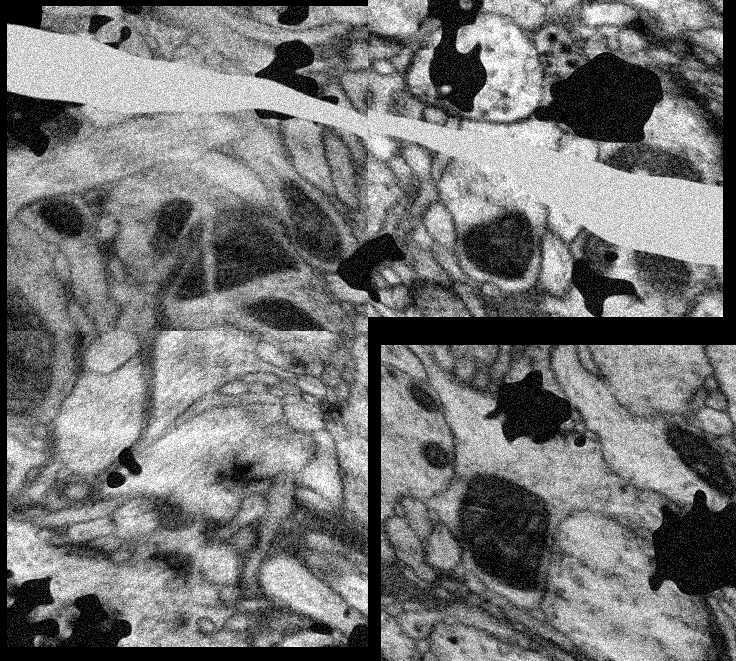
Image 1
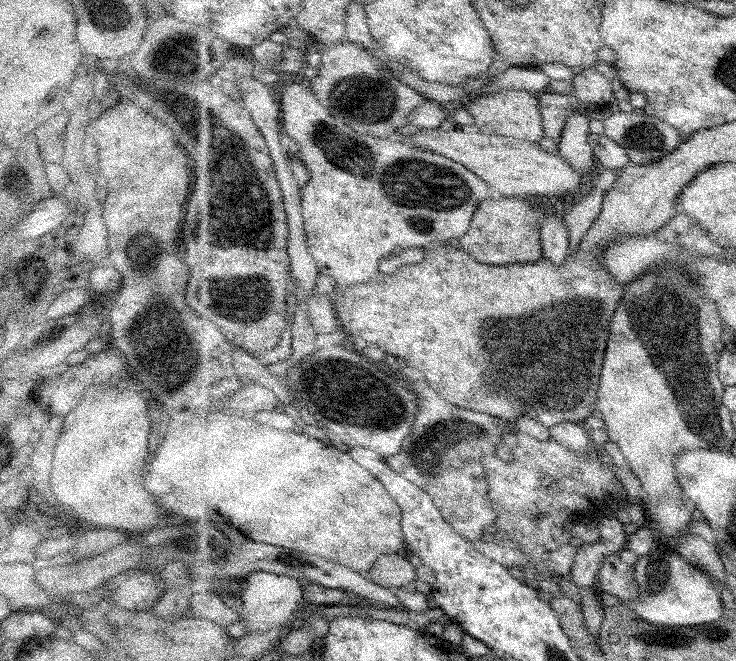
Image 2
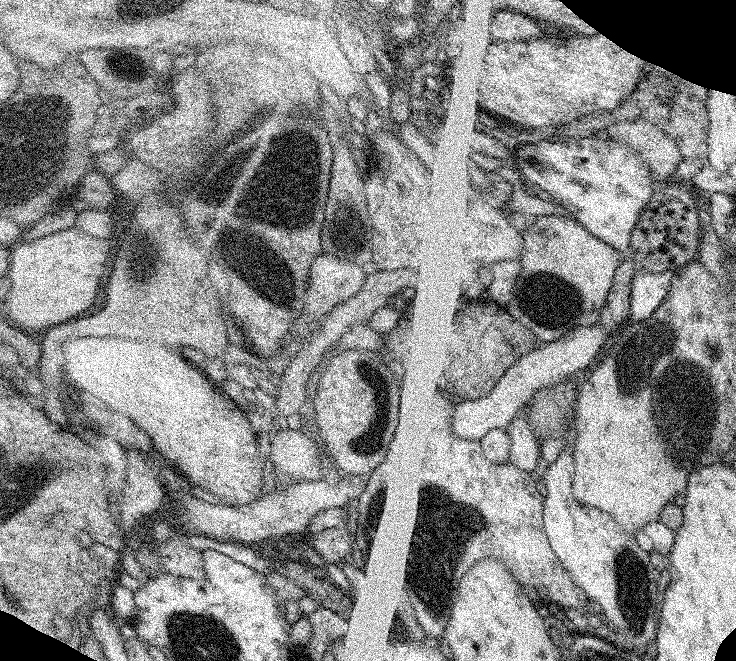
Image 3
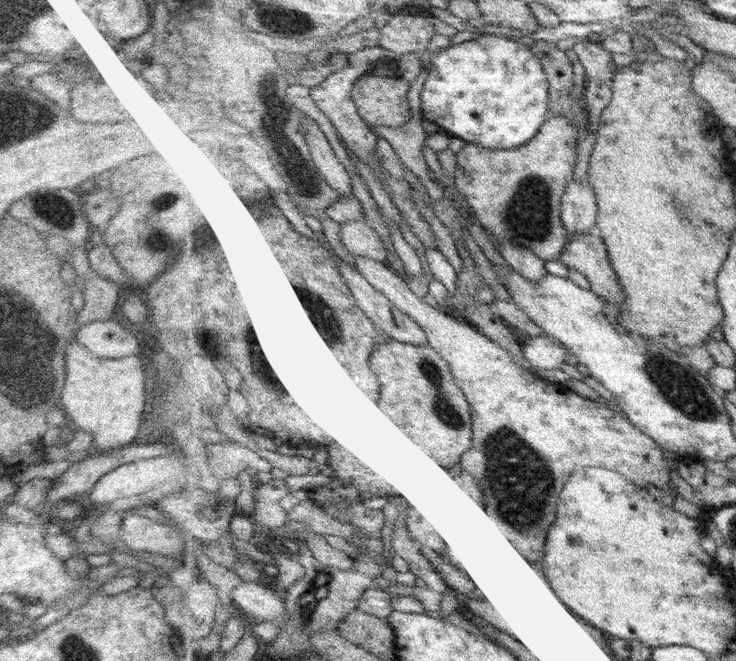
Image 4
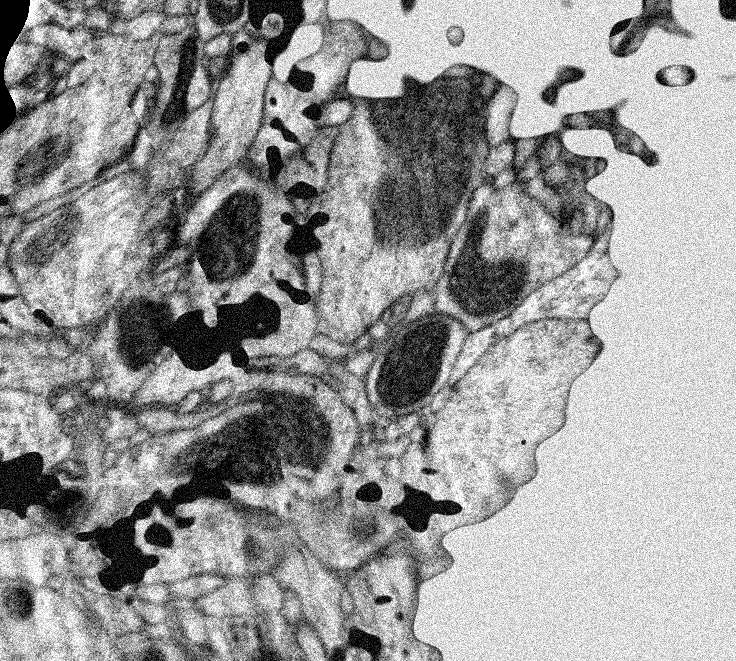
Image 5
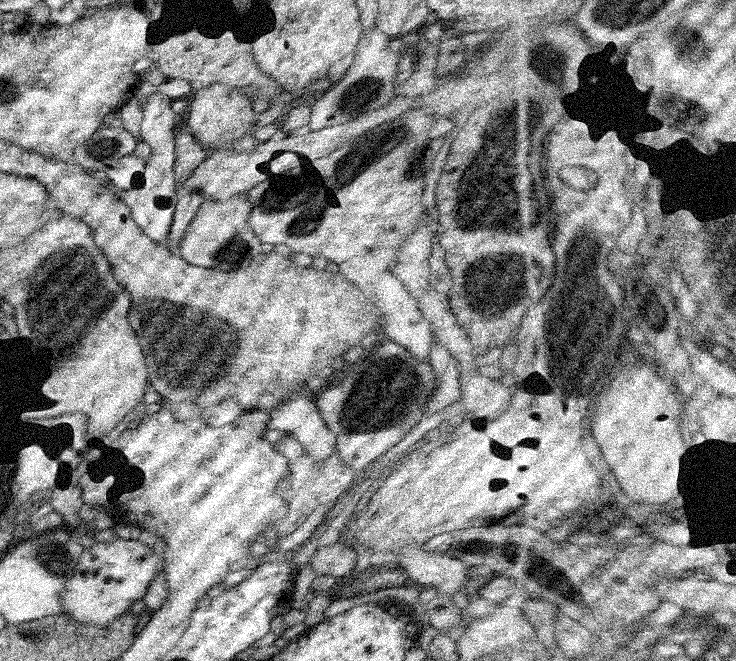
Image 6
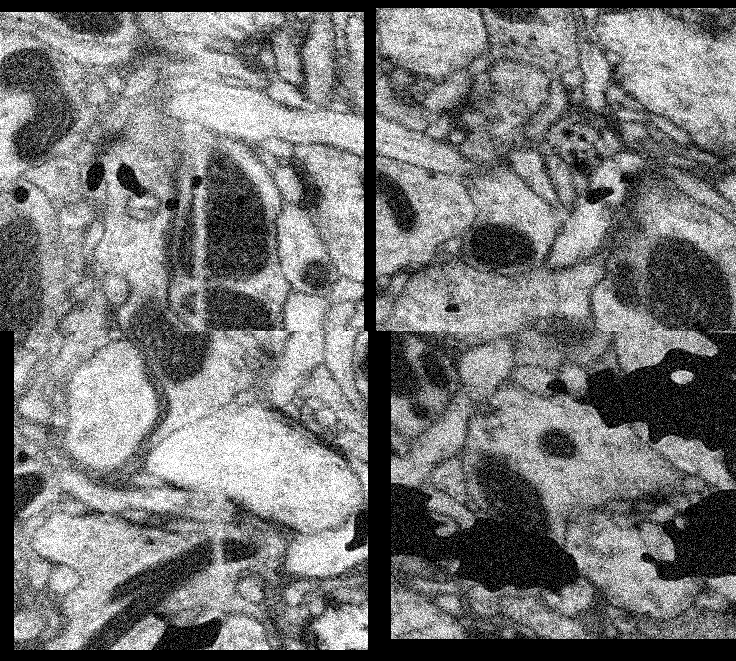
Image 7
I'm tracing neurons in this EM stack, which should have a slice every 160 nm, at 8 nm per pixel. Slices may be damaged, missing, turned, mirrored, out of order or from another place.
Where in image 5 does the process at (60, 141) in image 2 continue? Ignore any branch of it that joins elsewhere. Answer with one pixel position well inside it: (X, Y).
(118, 618)

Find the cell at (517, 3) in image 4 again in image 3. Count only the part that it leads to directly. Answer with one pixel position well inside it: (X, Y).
(663, 156)

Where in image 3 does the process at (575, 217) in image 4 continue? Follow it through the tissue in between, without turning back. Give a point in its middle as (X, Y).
(649, 292)

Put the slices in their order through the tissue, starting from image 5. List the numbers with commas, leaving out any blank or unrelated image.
5, 2, 6, 7, 3, 1, 4

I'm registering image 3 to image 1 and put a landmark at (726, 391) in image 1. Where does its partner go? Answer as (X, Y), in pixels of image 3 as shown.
(678, 507)

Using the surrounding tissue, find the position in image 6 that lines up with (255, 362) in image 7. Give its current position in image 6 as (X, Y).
(506, 371)

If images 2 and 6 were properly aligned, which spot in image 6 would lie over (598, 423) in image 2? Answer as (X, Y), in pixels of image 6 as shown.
(141, 411)

